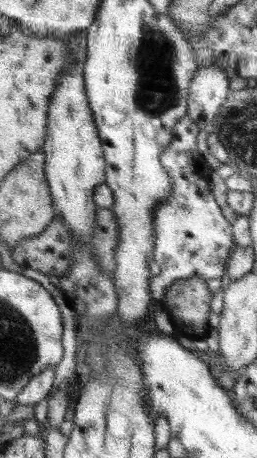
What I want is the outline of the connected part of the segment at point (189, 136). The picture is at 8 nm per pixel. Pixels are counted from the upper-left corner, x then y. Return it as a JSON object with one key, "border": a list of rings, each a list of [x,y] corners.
{"border":[[[189,117],[177,122],[173,132],[175,137],[171,145],[161,155],[161,162],[175,180],[171,198],[163,203],[155,213],[156,243],[154,258],[161,273],[153,276],[153,296],[158,301],[165,297],[165,289],[177,279],[200,277],[213,279],[224,277],[226,262],[235,248],[232,234],[232,222],[227,221],[222,209],[211,195],[205,159],[197,151],[197,124]]]}

